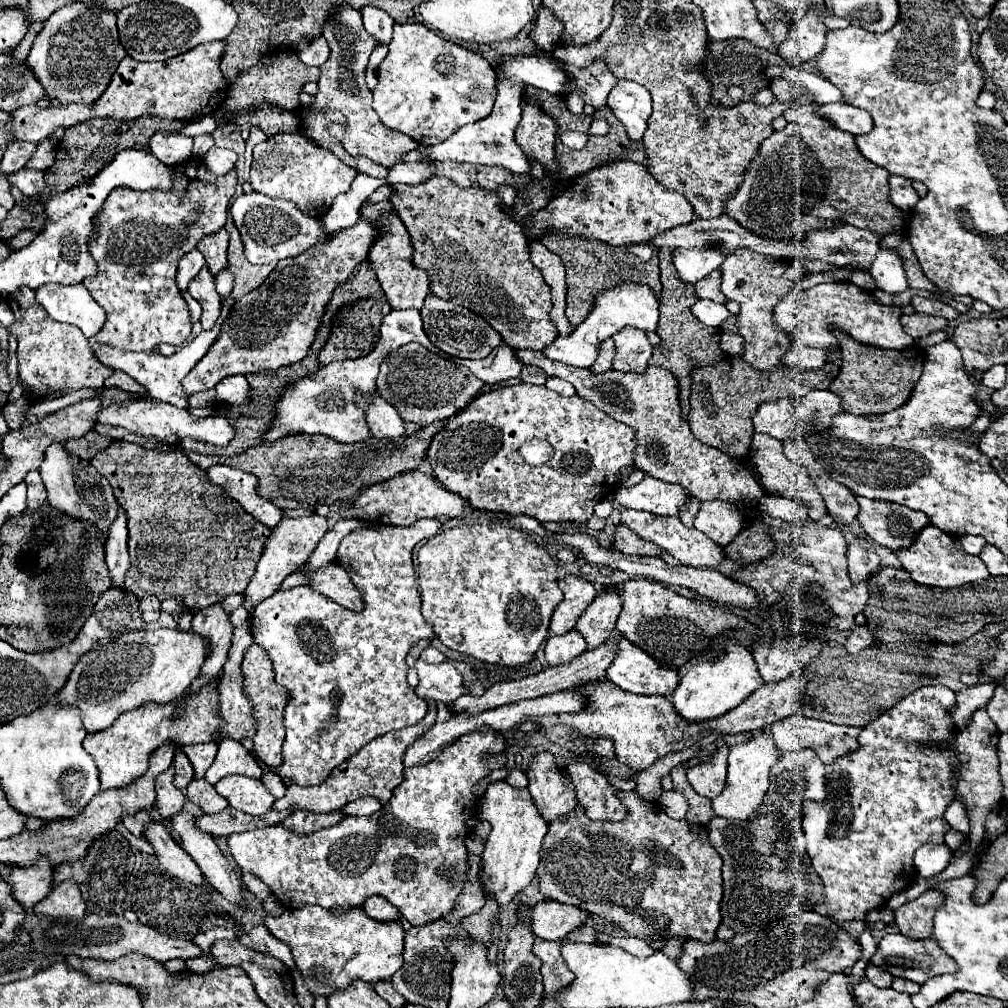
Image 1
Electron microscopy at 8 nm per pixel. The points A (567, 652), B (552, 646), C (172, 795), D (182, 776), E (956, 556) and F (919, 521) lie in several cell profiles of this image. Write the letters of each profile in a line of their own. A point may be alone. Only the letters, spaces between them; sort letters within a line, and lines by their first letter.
A B
C
D
E
F

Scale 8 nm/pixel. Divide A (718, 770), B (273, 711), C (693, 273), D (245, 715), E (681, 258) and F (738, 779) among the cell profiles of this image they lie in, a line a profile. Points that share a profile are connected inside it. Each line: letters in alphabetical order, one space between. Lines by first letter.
A
B
C E
D
F

